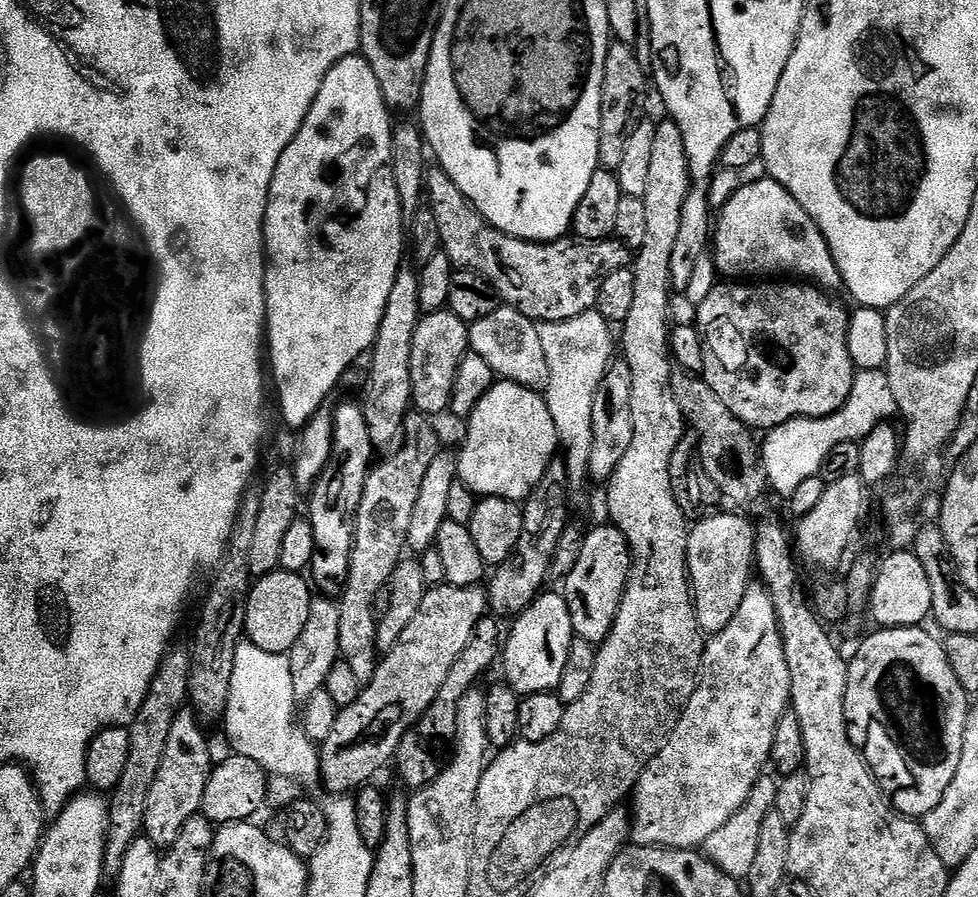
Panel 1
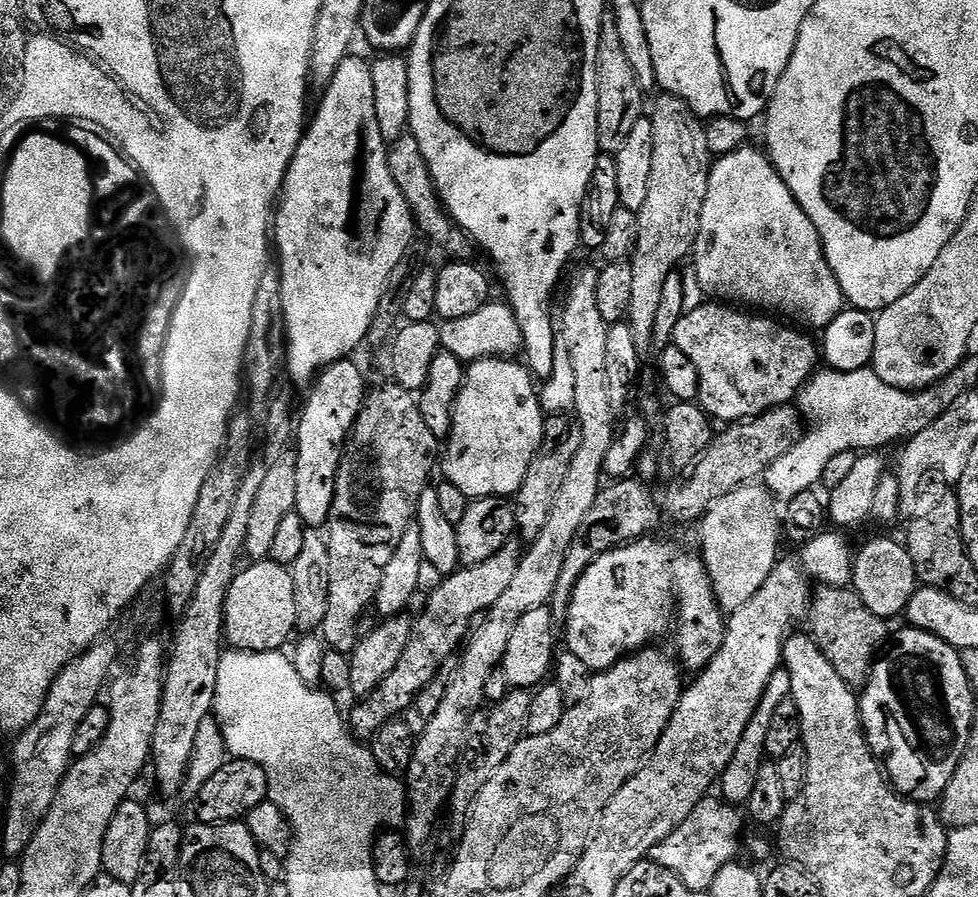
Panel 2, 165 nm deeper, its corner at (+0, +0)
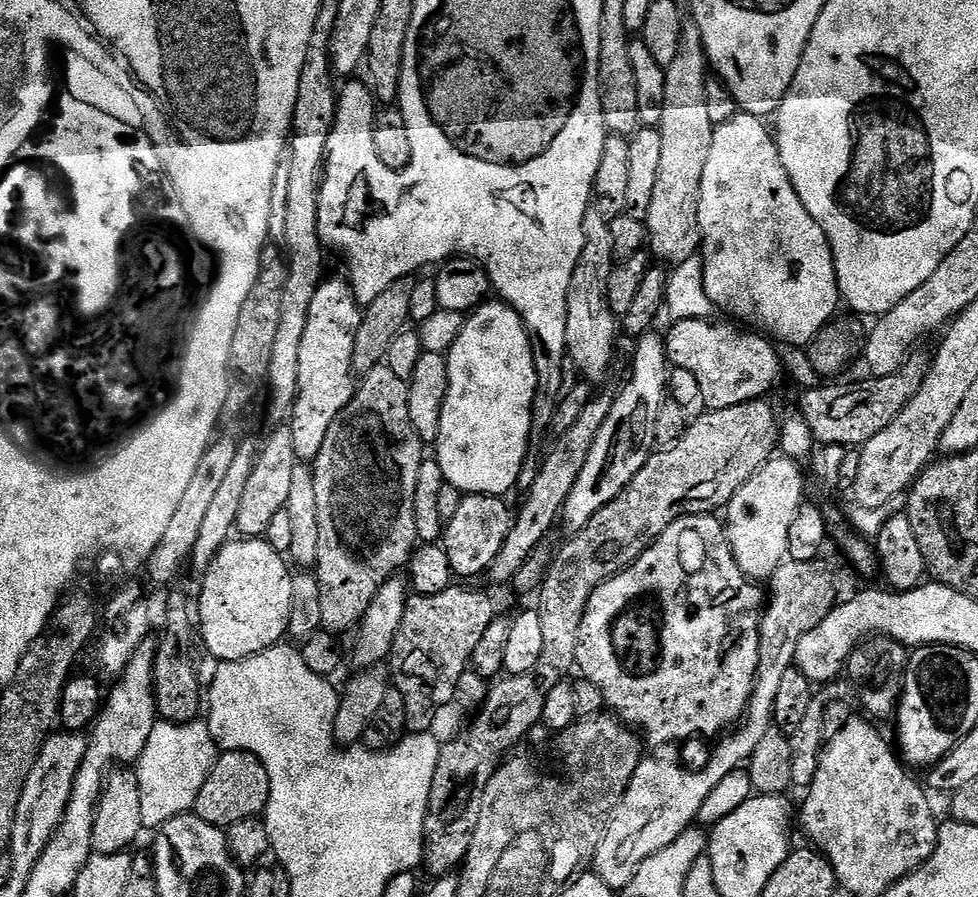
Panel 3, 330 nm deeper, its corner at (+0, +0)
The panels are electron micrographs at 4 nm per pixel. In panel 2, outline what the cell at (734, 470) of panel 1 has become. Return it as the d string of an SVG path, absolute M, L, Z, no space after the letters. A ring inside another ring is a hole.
M829 584L813 591L806 620L807 623L812 623L811 635L826 654L826 658L830 658L830 666L834 666L838 674L842 674L844 681L853 690L863 689L882 649L889 643L889 621L874 614L874 610L870 610L851 587L835 588Z

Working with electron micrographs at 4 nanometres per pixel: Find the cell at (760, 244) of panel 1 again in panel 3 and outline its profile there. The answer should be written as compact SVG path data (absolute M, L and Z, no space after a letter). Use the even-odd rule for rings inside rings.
M740 110L730 122L715 125L712 133L710 158L706 158L706 170L702 170L698 198L706 294L720 312L729 312L733 321L769 338L782 340L785 345L804 348L832 323L842 297L828 236L822 226L810 218L806 206L802 206L780 161L773 133L769 125L767 128L764 124L767 123L761 117Z

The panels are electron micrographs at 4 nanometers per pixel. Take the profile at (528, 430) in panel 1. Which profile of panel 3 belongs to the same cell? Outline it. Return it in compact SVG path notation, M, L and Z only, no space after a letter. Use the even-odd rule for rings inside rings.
M485 302L465 319L462 330L452 347L448 349L448 389L446 390L446 402L442 406L442 422L438 426L438 438L434 445L434 458L442 466L442 474L445 481L452 484L462 494L486 494L487 496L509 495L508 491L514 489L520 482L520 471L528 457L528 449L532 439L532 403L536 391L536 367L534 366L534 354L532 353L532 337L529 336L524 320L514 309L503 302Z

